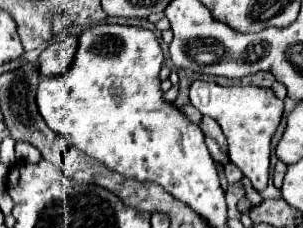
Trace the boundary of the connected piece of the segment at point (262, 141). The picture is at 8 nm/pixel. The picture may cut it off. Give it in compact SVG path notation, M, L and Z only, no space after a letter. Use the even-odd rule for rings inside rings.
M193 81L191 83L191 103L203 113L213 117L229 143L229 159L235 163L245 177L251 179L253 187L261 193L269 183L269 157L271 157L271 137L277 131L283 115L283 99L275 95L271 87L223 87L213 81Z

